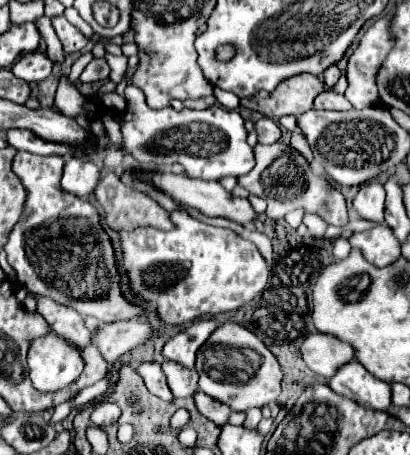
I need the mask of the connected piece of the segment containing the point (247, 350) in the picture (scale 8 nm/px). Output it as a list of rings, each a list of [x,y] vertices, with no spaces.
[[[226,321],[216,327],[196,355],[196,371],[200,375],[198,389],[220,403],[226,403],[232,411],[246,413],[254,407],[262,409],[266,405],[274,405],[280,395],[282,371],[276,357],[252,331],[238,323]]]

